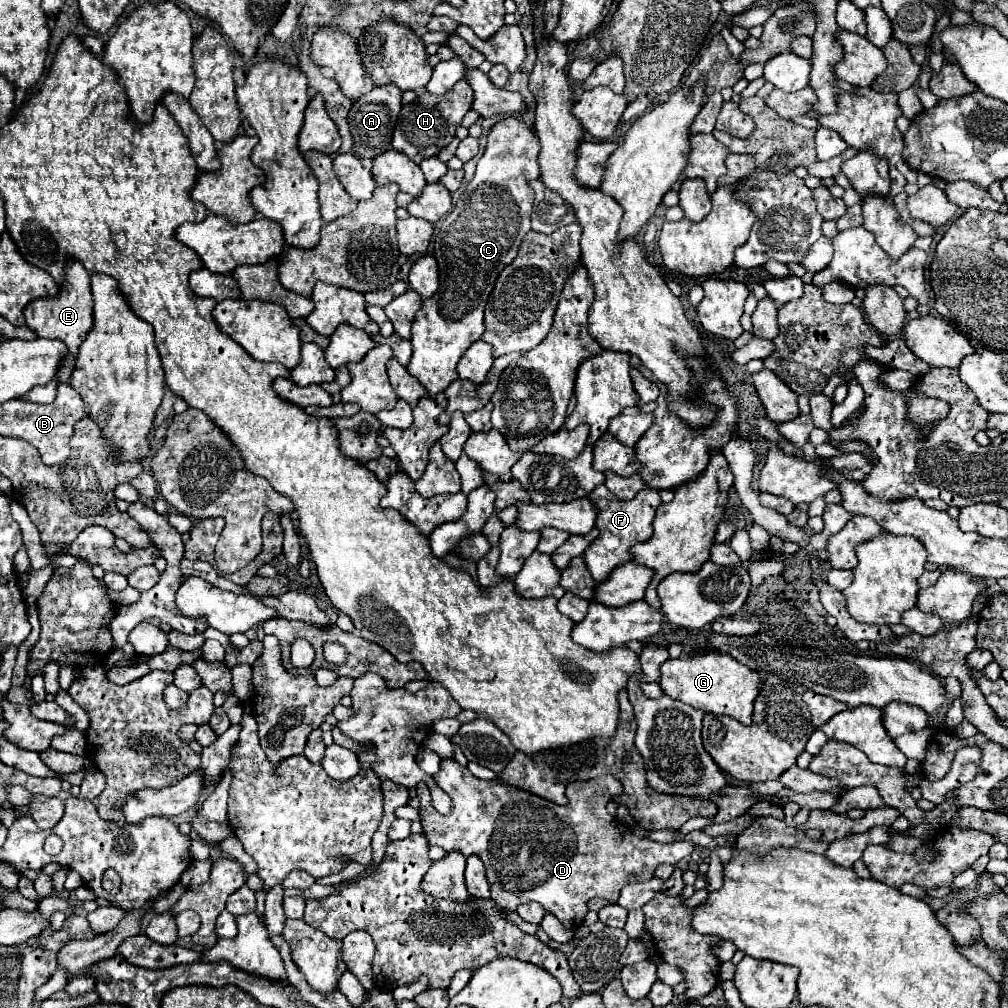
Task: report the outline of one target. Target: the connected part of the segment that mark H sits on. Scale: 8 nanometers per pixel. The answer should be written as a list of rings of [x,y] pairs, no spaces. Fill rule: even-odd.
[[[459,80],[443,96],[433,96],[427,90],[421,90],[417,98],[411,104],[403,106],[399,112],[399,122],[395,126],[391,142],[393,148],[407,154],[415,164],[419,164],[425,158],[437,156],[455,138],[455,130],[457,126],[461,126],[463,116],[471,110],[471,104],[473,104],[473,90],[465,80]]]

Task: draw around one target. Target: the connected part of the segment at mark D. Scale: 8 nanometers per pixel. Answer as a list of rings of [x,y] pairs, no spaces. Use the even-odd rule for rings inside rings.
[[[445,758],[441,762],[441,770],[435,776],[435,782],[451,796],[453,810],[449,816],[439,814],[431,806],[431,794],[427,786],[417,788],[417,796],[421,800],[421,824],[423,834],[427,836],[429,844],[441,846],[443,850],[459,850],[465,858],[475,854],[483,860],[487,882],[491,884],[491,898],[497,902],[503,910],[517,910],[519,904],[525,902],[539,902],[549,914],[557,916],[561,924],[569,930],[575,930],[583,924],[587,914],[587,902],[595,896],[605,898],[609,902],[617,902],[619,892],[623,886],[631,882],[651,880],[653,872],[659,864],[673,864],[677,866],[681,860],[687,860],[693,852],[693,844],[689,842],[673,842],[673,844],[659,844],[649,838],[637,838],[633,844],[633,834],[615,822],[615,818],[607,812],[607,802],[611,796],[621,794],[621,782],[617,782],[613,776],[599,776],[593,780],[577,780],[567,786],[567,806],[557,806],[541,796],[535,796],[527,790],[503,784],[499,780],[479,780],[475,778],[467,768],[459,766],[453,758]],[[637,840],[645,840],[645,846],[641,848]]]

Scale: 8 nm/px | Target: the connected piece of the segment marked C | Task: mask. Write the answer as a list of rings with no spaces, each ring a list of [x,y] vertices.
[[[505,118],[497,122],[487,134],[485,152],[477,162],[477,172],[473,180],[467,184],[463,192],[463,202],[455,202],[453,210],[445,216],[437,232],[437,238],[433,240],[435,260],[439,264],[439,288],[437,294],[433,294],[423,302],[423,308],[415,316],[413,336],[411,336],[413,356],[407,366],[409,374],[413,374],[427,388],[429,396],[437,396],[453,380],[457,380],[455,366],[459,358],[485,332],[483,310],[495,286],[497,274],[509,262],[513,262],[523,236],[531,230],[529,218],[533,210],[533,188],[529,186],[529,182],[541,176],[537,156],[539,156],[539,138],[531,128],[521,124],[517,118]]]

